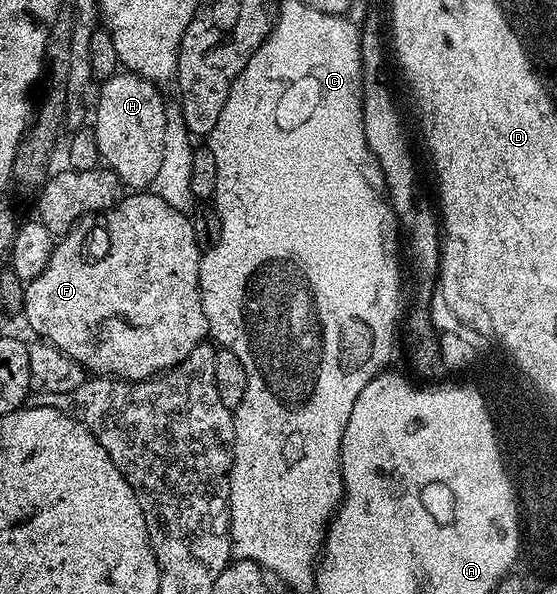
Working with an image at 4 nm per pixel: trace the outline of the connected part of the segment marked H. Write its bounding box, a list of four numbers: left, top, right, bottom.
[94,73,166,189]

